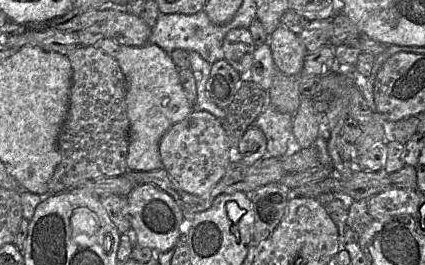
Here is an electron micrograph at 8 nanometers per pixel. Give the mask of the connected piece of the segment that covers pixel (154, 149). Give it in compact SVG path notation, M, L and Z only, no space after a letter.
M153 43L140 47L120 46L116 61L126 81L126 111L129 143L126 165L131 171L155 171L163 168L159 143L169 128L193 110L178 77L178 68L169 53Z

